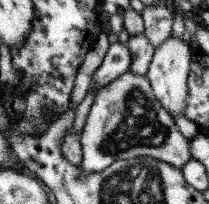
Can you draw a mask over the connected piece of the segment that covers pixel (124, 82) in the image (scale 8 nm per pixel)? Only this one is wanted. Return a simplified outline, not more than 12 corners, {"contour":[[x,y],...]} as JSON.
{"contour":[[148,78],[94,97],[79,169],[153,157],[182,168],[190,141]]}

